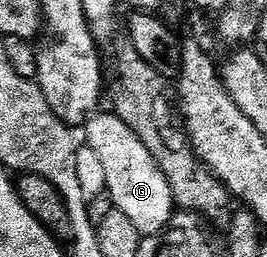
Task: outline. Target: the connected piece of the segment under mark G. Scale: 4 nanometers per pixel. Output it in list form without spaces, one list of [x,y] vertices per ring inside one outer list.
[[[95,114],[86,121],[85,143],[93,152],[100,154],[100,162],[104,164],[104,178],[106,179],[106,192],[113,207],[117,211],[128,214],[132,222],[136,222],[143,237],[157,236],[159,232],[166,231],[170,219],[176,215],[174,195],[166,175],[160,170],[157,161],[132,134],[132,130],[122,119],[113,114]]]

